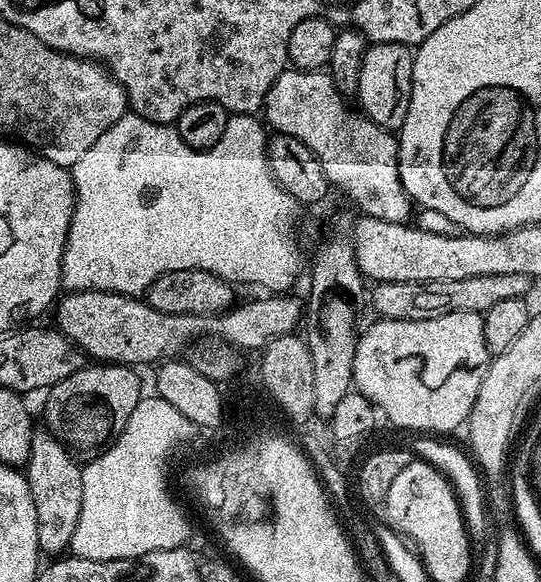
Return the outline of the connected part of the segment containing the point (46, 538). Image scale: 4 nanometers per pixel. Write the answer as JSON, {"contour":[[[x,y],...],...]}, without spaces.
{"contour":[[[36,429],[30,441],[30,457],[26,464],[26,478],[30,497],[34,497],[34,513],[38,513],[38,545],[48,557],[60,557],[72,546],[74,529],[78,529],[78,513],[82,513],[81,464],[76,464],[73,452],[47,431]]]}

